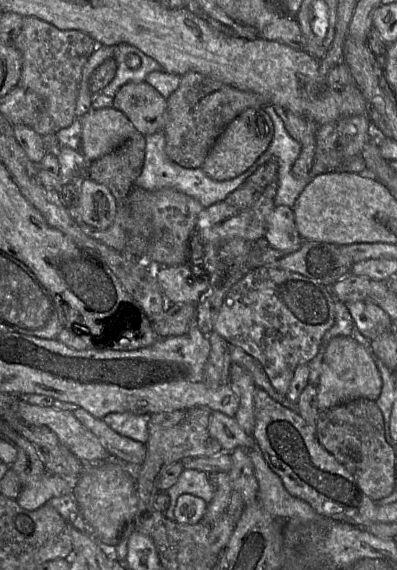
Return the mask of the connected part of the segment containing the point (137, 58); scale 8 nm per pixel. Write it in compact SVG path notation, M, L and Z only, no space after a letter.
M126 43L109 46L98 44L83 67L82 80L88 80L89 83L95 68L109 58L116 60L117 70L112 81L102 89L102 93L111 98L114 98L120 87L126 83L143 82L149 73L163 71L155 59L133 45Z

